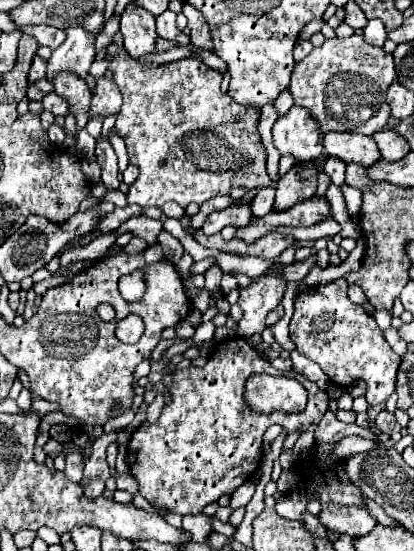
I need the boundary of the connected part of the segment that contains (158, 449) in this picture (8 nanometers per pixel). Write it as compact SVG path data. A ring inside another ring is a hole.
M230 337L234 339L234 349L230 343L220 343L214 353L208 357L208 363L204 367L188 367L178 369L172 375L172 383L166 385L166 391L170 393L170 401L164 403L164 409L160 417L154 423L142 423L136 433L132 435L128 447L130 457L128 467L130 473L138 479L140 493L154 505L164 507L178 515L188 513L200 513L208 503L218 501L222 495L232 495L256 469L262 459L262 435L270 425L278 424L288 433L292 431L306 431L310 423L318 423L322 415L328 409L328 395L318 389L314 381L308 381L304 375L292 371L276 371L268 361L264 361L254 347L246 343L242 337ZM254 373L268 373L268 375L286 375L302 383L302 387L308 391L308 405L302 413L280 413L272 411L268 415L260 415L258 411L252 411L244 403L244 383L248 375Z

